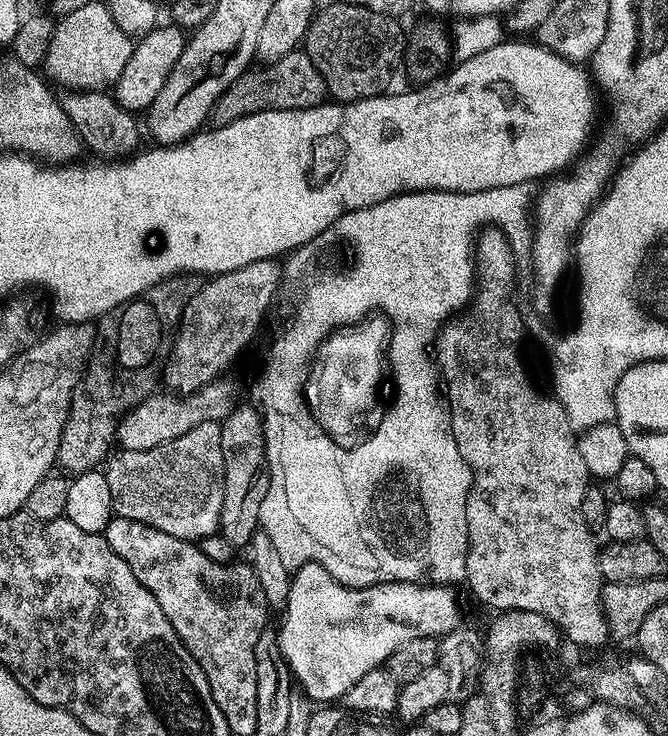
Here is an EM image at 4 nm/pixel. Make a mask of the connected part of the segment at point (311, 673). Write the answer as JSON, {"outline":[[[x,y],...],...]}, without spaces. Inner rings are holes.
{"outline":[[[303,564],[302,567],[295,569],[292,585],[290,586],[290,598],[286,602],[282,619],[278,624],[278,635],[280,637],[280,649],[284,655],[284,660],[288,663],[289,671],[294,675],[295,681],[302,687],[313,702],[336,702],[339,701],[348,690],[368,671],[374,671],[381,667],[398,650],[398,646],[406,646],[410,638],[426,638],[435,636],[443,638],[454,629],[461,627],[460,604],[456,601],[456,596],[451,592],[450,587],[440,582],[409,582],[407,580],[396,580],[393,584],[371,584],[368,588],[350,588],[348,585],[338,582],[321,564]]]}

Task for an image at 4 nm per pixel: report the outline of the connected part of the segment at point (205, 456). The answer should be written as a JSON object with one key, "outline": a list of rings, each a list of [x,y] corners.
{"outline":[[[214,420],[202,422],[202,426],[194,426],[190,434],[182,434],[182,438],[174,438],[150,450],[117,451],[107,461],[104,477],[106,482],[110,482],[110,498],[115,515],[149,524],[152,528],[162,530],[166,534],[174,534],[174,538],[183,540],[198,542],[207,536],[215,536],[220,526],[224,497],[224,459],[220,424]]]}

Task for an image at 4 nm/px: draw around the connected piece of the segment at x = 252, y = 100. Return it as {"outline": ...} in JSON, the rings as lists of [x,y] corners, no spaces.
{"outline":[[[304,50],[286,54],[286,58],[278,58],[278,62],[256,66],[243,74],[230,85],[218,98],[212,108],[211,127],[230,126],[238,118],[246,118],[250,114],[258,114],[266,110],[302,110],[325,103],[329,95],[327,83],[322,74],[314,66]]]}

